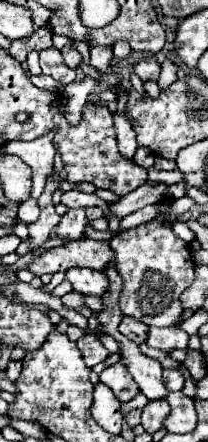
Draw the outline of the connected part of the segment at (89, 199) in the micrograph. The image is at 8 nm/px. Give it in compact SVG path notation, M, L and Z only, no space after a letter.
M71 189L71 191L67 191L67 193L63 195L61 203L65 203L69 209L77 209L77 207L83 207L83 209L85 209L85 207L97 206L103 210L105 216L110 215L107 202L102 201L97 195L87 195L87 193L79 191L79 189Z

